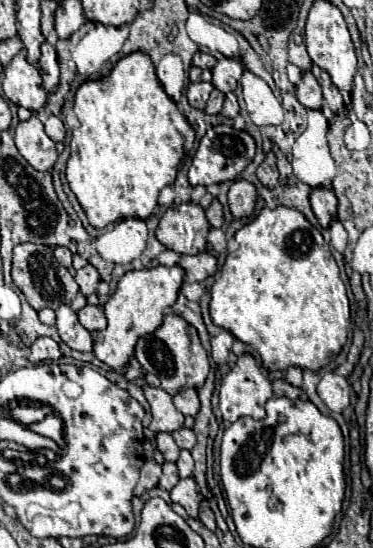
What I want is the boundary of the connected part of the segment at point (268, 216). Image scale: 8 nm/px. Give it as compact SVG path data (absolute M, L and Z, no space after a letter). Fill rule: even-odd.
M263 208L257 218L235 232L237 250L227 256L221 276L211 286L211 320L229 330L237 340L253 346L267 370L287 370L289 366L319 370L339 354L351 324L345 284L321 232L295 208Z

